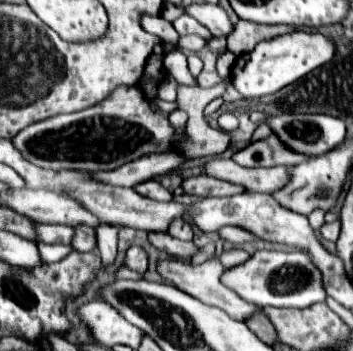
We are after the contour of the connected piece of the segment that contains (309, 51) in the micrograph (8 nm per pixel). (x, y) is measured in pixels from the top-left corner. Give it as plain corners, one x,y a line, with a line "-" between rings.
296,30
284,36
276,36
272,40
256,44
256,48
248,54
236,58
232,68
232,84
244,98
260,98
266,94
278,92
282,86
288,86
318,66
324,66
334,58
336,44
330,36
322,36
320,32

